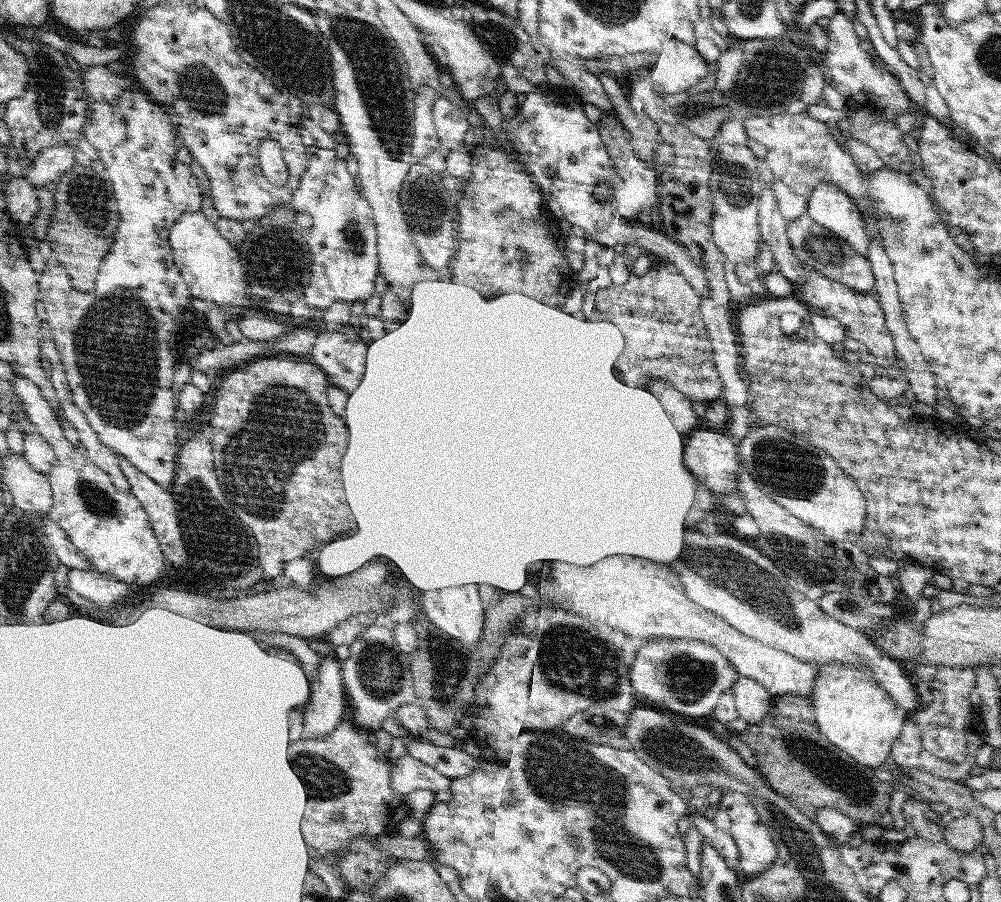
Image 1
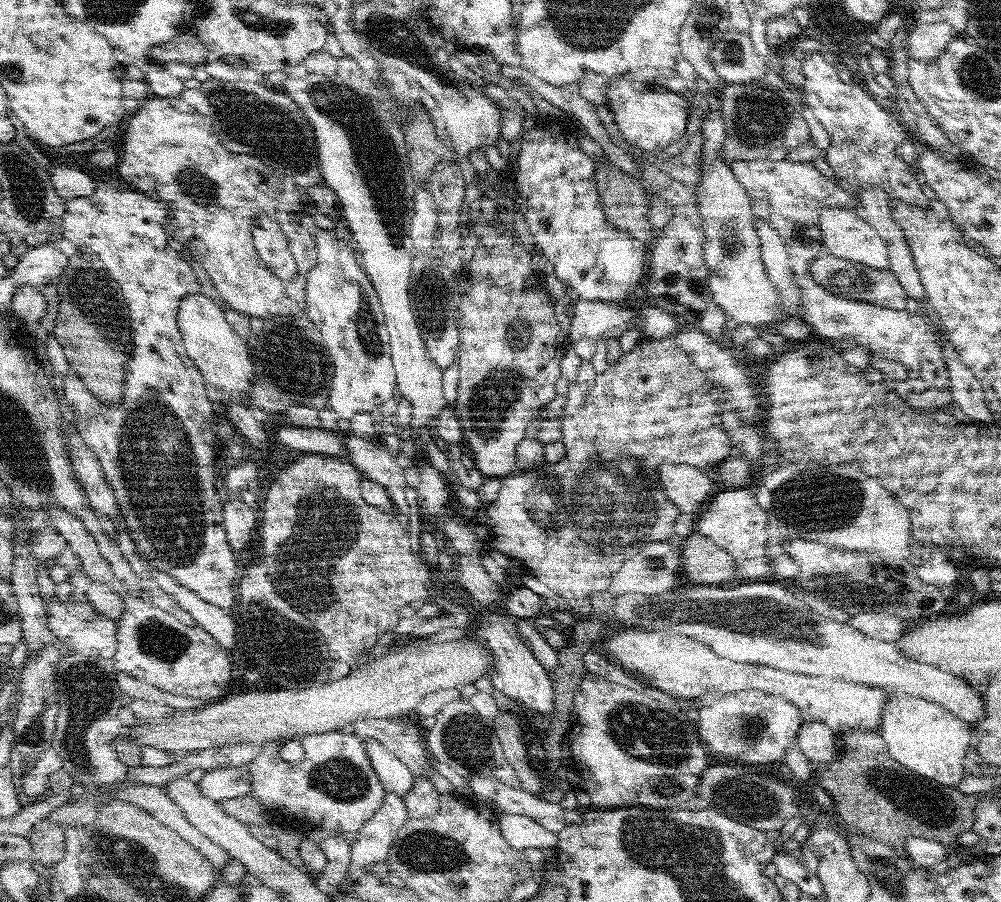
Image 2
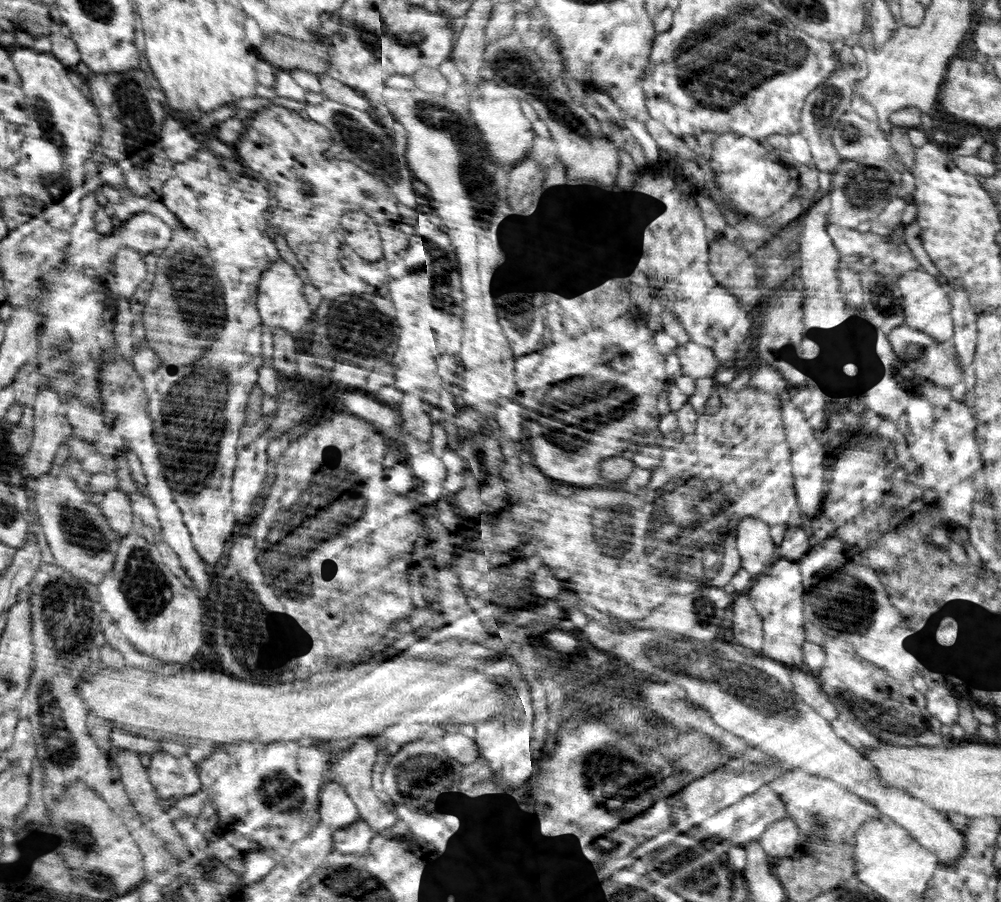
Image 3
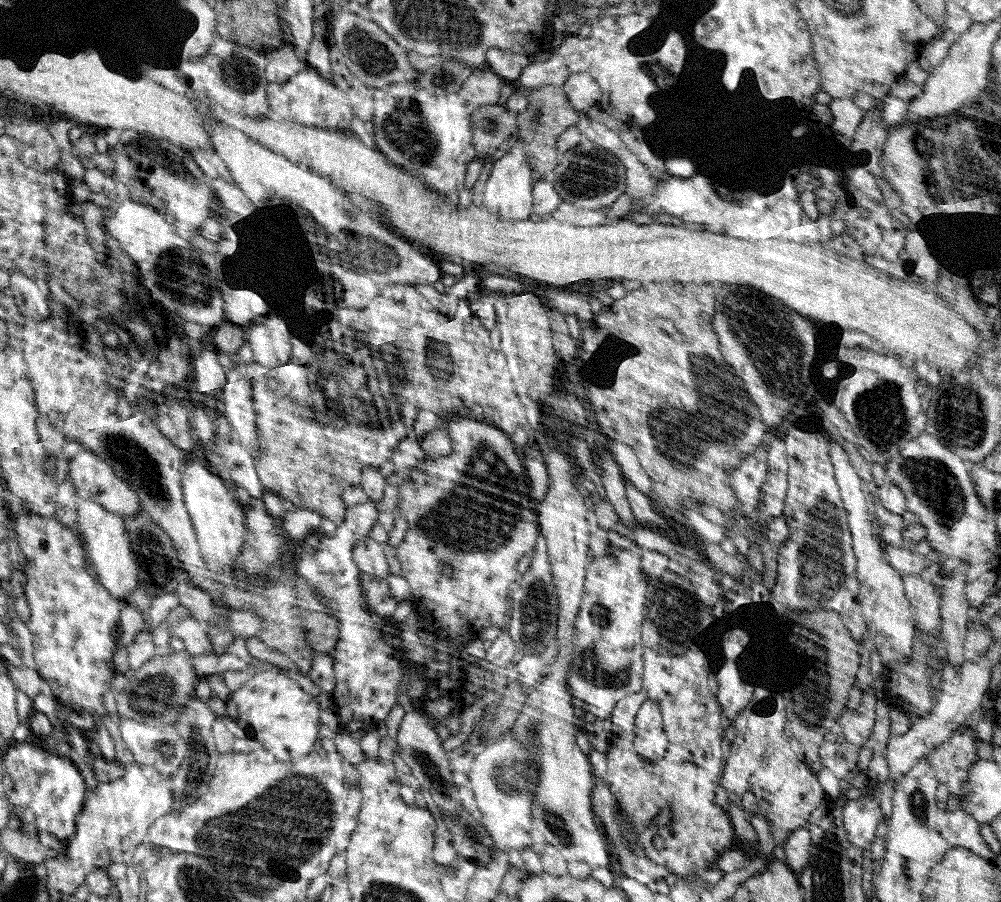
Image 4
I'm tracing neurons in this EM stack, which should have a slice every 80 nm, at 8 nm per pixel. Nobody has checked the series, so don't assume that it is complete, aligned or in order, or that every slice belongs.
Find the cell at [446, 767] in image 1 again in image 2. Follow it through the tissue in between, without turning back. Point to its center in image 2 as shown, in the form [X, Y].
[555, 817]

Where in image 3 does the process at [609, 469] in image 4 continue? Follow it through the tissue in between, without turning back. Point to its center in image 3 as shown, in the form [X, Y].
[415, 421]

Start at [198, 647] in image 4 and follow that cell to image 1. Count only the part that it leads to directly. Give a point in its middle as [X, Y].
[975, 324]

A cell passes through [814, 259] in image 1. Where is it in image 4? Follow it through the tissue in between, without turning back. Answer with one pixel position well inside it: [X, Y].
[93, 478]

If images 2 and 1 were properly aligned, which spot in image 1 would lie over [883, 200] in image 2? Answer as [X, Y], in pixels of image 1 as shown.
[876, 169]

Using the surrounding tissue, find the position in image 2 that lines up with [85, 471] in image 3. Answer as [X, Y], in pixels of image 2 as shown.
[73, 565]

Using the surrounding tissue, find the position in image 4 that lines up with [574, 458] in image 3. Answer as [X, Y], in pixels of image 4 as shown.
[478, 453]

